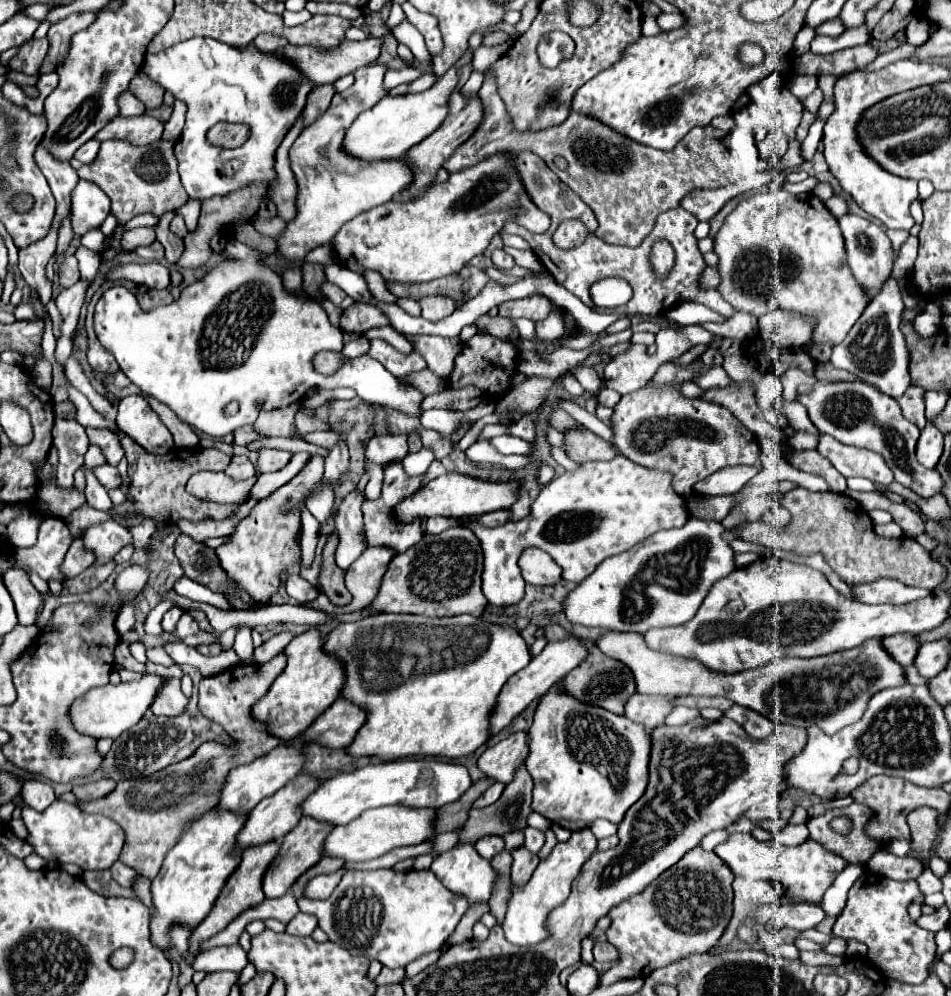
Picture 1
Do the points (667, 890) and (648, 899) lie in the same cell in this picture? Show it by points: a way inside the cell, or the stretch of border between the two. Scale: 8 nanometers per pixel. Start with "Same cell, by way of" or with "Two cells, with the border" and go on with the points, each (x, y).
Same cell, by way of (650, 890)

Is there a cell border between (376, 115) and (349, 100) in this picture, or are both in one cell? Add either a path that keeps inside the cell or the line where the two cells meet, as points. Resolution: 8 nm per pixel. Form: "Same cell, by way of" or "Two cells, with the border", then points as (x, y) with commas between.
Two cells, with the border (388, 95), (381, 98), (375, 106), (371, 106), (355, 118), (355, 121), (345, 130), (340, 149), (351, 158), (359, 159), (366, 163), (403, 159)

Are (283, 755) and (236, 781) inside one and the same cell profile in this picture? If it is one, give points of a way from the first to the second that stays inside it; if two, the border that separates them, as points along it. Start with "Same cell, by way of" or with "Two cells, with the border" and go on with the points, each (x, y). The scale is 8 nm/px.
Same cell, by way of (260, 770)

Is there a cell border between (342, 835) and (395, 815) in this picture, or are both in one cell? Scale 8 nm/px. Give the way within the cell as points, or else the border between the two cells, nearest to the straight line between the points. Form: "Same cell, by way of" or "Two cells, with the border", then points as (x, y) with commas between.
Same cell, by way of (370, 830)

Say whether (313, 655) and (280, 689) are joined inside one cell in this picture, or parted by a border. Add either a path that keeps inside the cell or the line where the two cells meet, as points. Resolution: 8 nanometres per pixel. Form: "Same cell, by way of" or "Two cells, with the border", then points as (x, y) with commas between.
Same cell, by way of (298, 670)

